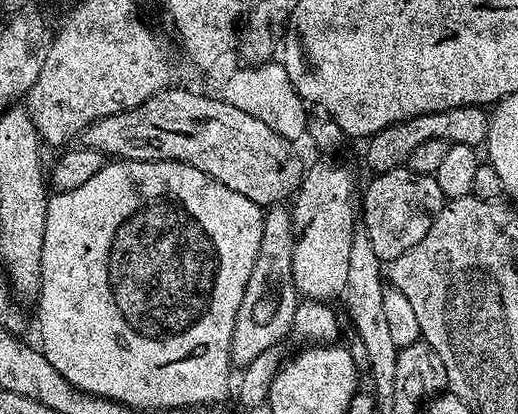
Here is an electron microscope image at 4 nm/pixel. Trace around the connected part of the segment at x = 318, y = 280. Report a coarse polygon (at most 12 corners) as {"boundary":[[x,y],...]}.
{"boundary":[[317,162],[292,199],[293,284],[344,295],[353,176]]}

